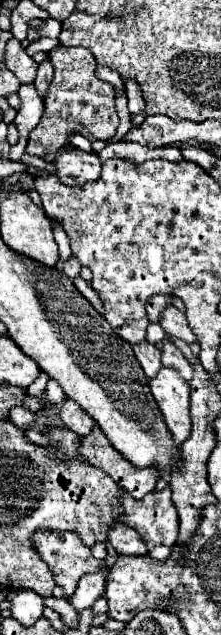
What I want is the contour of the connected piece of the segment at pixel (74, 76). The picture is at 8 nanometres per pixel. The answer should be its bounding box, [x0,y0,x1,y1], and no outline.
[26,46,118,156]

